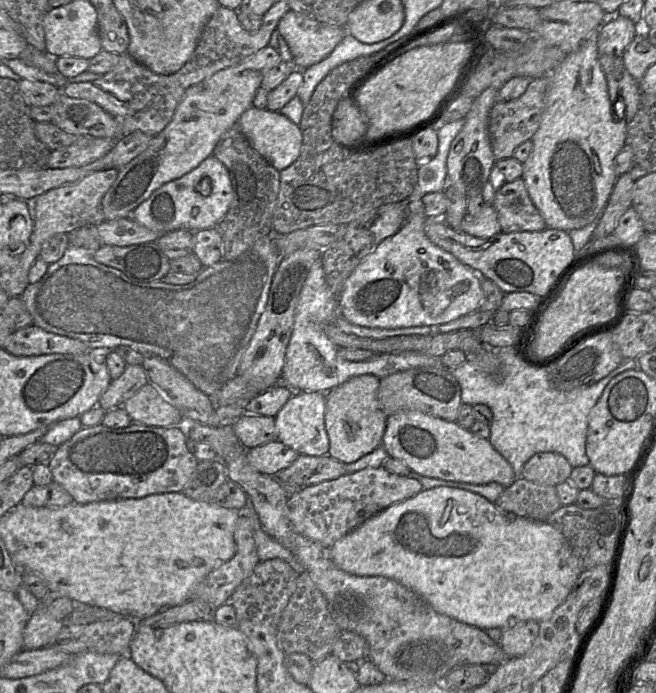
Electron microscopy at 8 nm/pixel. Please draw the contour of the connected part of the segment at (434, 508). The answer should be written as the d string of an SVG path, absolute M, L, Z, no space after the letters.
M447 486L423 489L417 495L384 509L339 539L330 547L330 552L334 564L344 572L355 576L381 576L395 580L418 594L436 612L484 631L510 628L525 621L542 622L566 600L582 573L580 561L565 537L546 521L519 517L498 508L483 496Z

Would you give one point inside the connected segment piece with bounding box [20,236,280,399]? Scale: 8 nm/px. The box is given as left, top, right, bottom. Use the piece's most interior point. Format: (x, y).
(203, 328)

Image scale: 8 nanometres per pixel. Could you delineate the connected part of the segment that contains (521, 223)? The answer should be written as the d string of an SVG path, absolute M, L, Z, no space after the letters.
M523 178L506 182L499 188L492 206L497 212L502 232L541 231L547 228Z

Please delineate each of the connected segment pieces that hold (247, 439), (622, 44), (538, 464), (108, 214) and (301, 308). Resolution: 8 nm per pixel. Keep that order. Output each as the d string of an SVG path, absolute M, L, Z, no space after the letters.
M245 413L232 426L247 450L277 440L275 418L272 416Z
M619 15L615 20L601 26L598 52L622 57L635 36L635 23L629 18Z
M542 452L536 453L524 464L521 477L537 484L556 487L569 480L572 469L561 454Z
M268 45L238 65L220 70L188 89L170 123L153 137L145 151L119 169L117 179L102 199L105 221L131 216L155 190L189 173L212 156L221 136L252 107L265 74L280 61L279 52Z
M319 259L311 267L300 293L295 311L294 326L286 349L285 363L280 377L280 382L282 384L296 392L329 392L349 379L364 374L372 374L382 379L394 373L416 367L442 366L440 357L428 356L417 352L379 354L364 361L348 361L339 356L339 347L325 334L324 327L329 323L334 323L345 333L373 339L413 334L428 335L434 333L433 326L368 328L350 323L339 313L338 298L326 281L322 259Z

